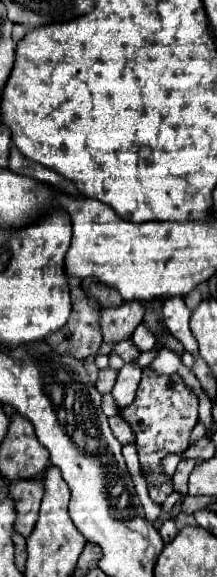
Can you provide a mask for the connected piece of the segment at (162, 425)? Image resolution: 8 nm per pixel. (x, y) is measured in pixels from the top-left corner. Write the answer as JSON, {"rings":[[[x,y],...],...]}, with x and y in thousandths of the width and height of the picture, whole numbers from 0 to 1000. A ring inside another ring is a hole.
{"rings":[[[682,641],[654,645],[654,659],[627,679],[627,693],[553,711],[553,721],[608,738],[627,749],[627,773],[645,804],[664,808],[664,821],[682,832],[691,863],[719,873],[747,873],[797,853],[797,837],[774,825],[737,818],[737,797],[765,787],[839,787],[866,776],[866,752],[912,731],[912,686],[848,666],[829,648],[783,652],[719,652]],[[756,839],[756,847],[728,847]]]}

